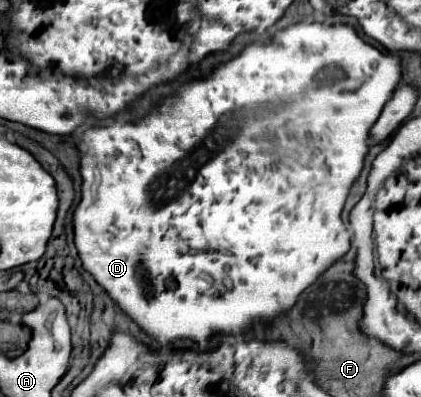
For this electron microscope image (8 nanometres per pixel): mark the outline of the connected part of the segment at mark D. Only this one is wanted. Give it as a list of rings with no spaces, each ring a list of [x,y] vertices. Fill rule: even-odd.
[[[295,23],[277,33],[267,45],[247,45],[239,57],[219,65],[207,79],[181,87],[175,97],[169,97],[161,107],[147,115],[141,125],[135,123],[135,133],[131,129],[133,123],[115,123],[109,127],[87,129],[83,133],[87,149],[81,157],[83,199],[75,213],[75,245],[79,249],[83,267],[109,293],[109,297],[115,299],[119,307],[161,345],[169,345],[173,339],[181,337],[189,337],[201,345],[213,333],[243,333],[257,321],[275,319],[279,313],[291,309],[297,301],[297,295],[301,295],[303,289],[309,287],[333,261],[349,251],[349,233],[341,221],[345,195],[349,195],[349,189],[363,167],[363,157],[369,147],[369,129],[381,115],[381,109],[395,91],[399,79],[399,59],[393,53],[381,53],[373,45],[367,45],[351,25]],[[330,71],[342,71],[344,77],[329,77]],[[165,177],[167,191],[159,191],[159,183],[165,183]],[[199,245],[203,249],[201,253],[181,253],[183,247],[199,249]]]

